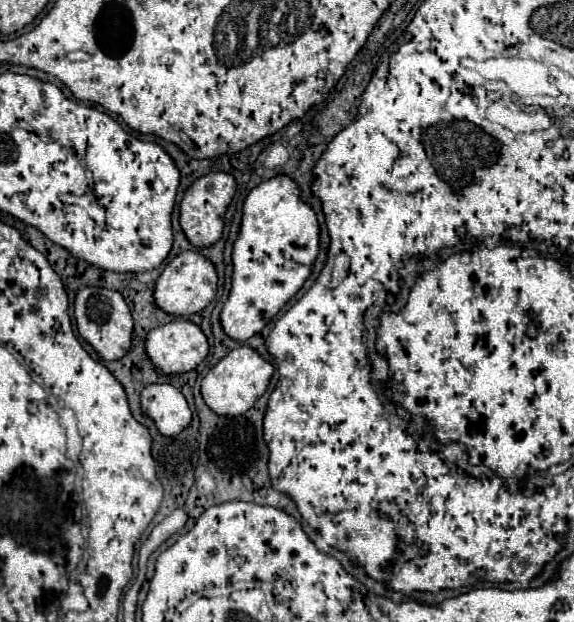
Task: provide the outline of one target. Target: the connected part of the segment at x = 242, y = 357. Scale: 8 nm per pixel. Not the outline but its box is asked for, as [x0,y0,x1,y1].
[201,346,273,416]

